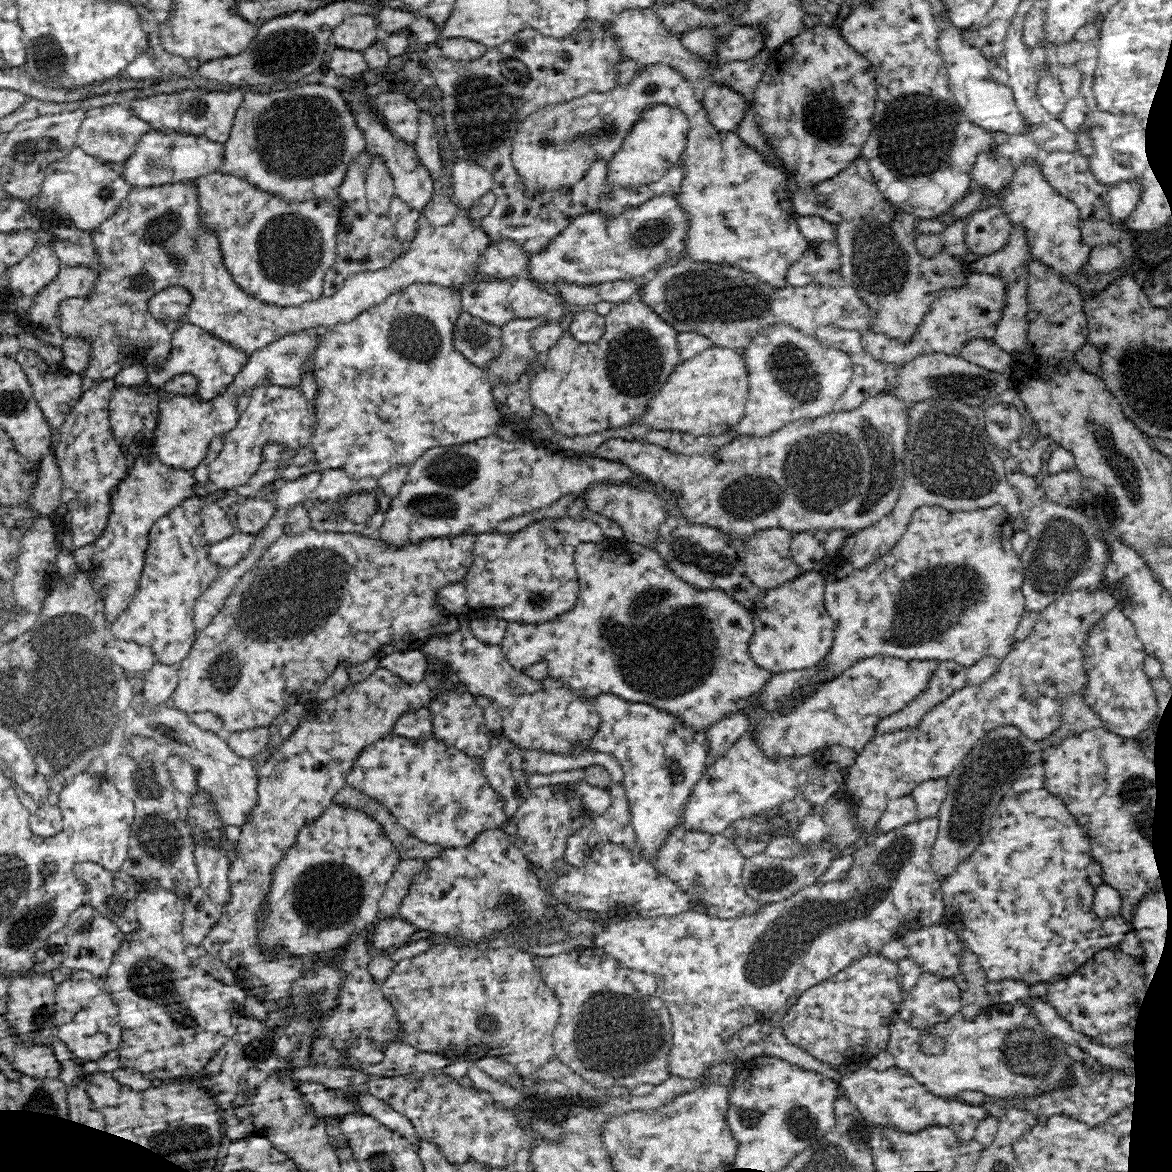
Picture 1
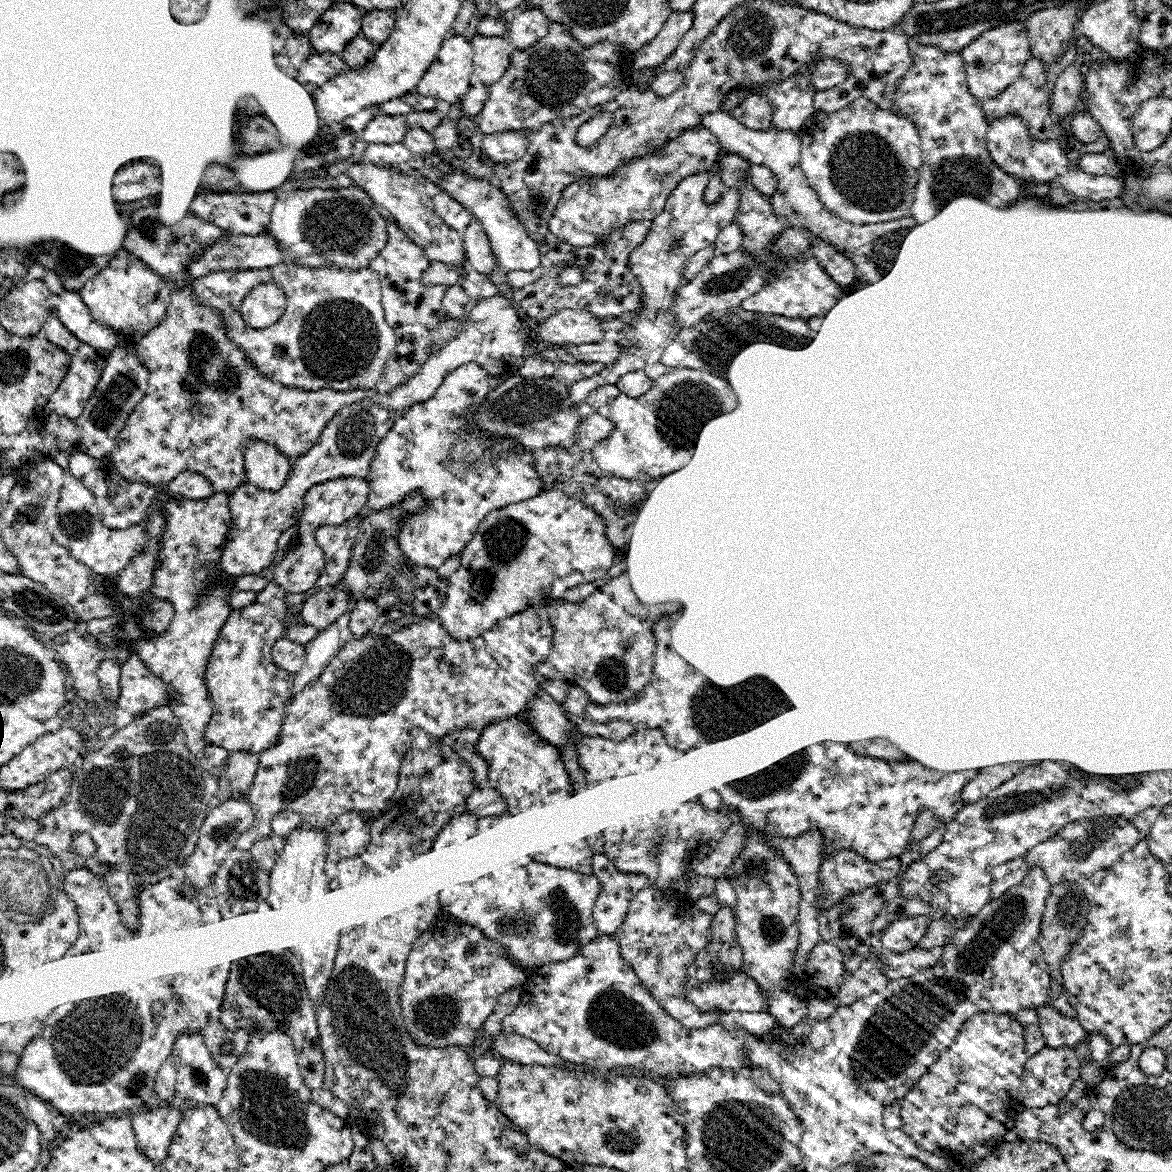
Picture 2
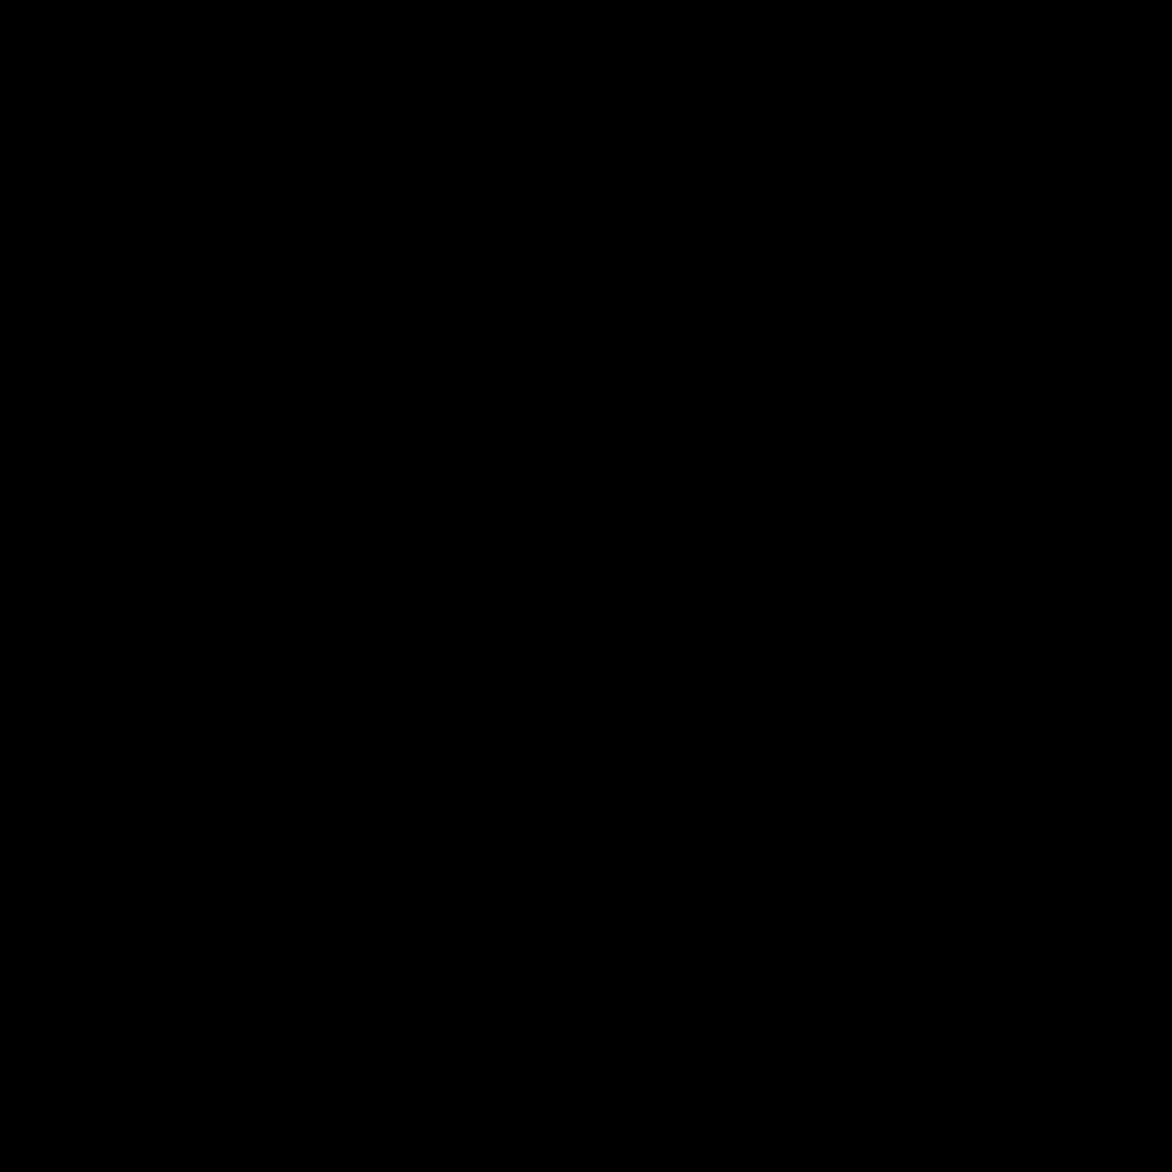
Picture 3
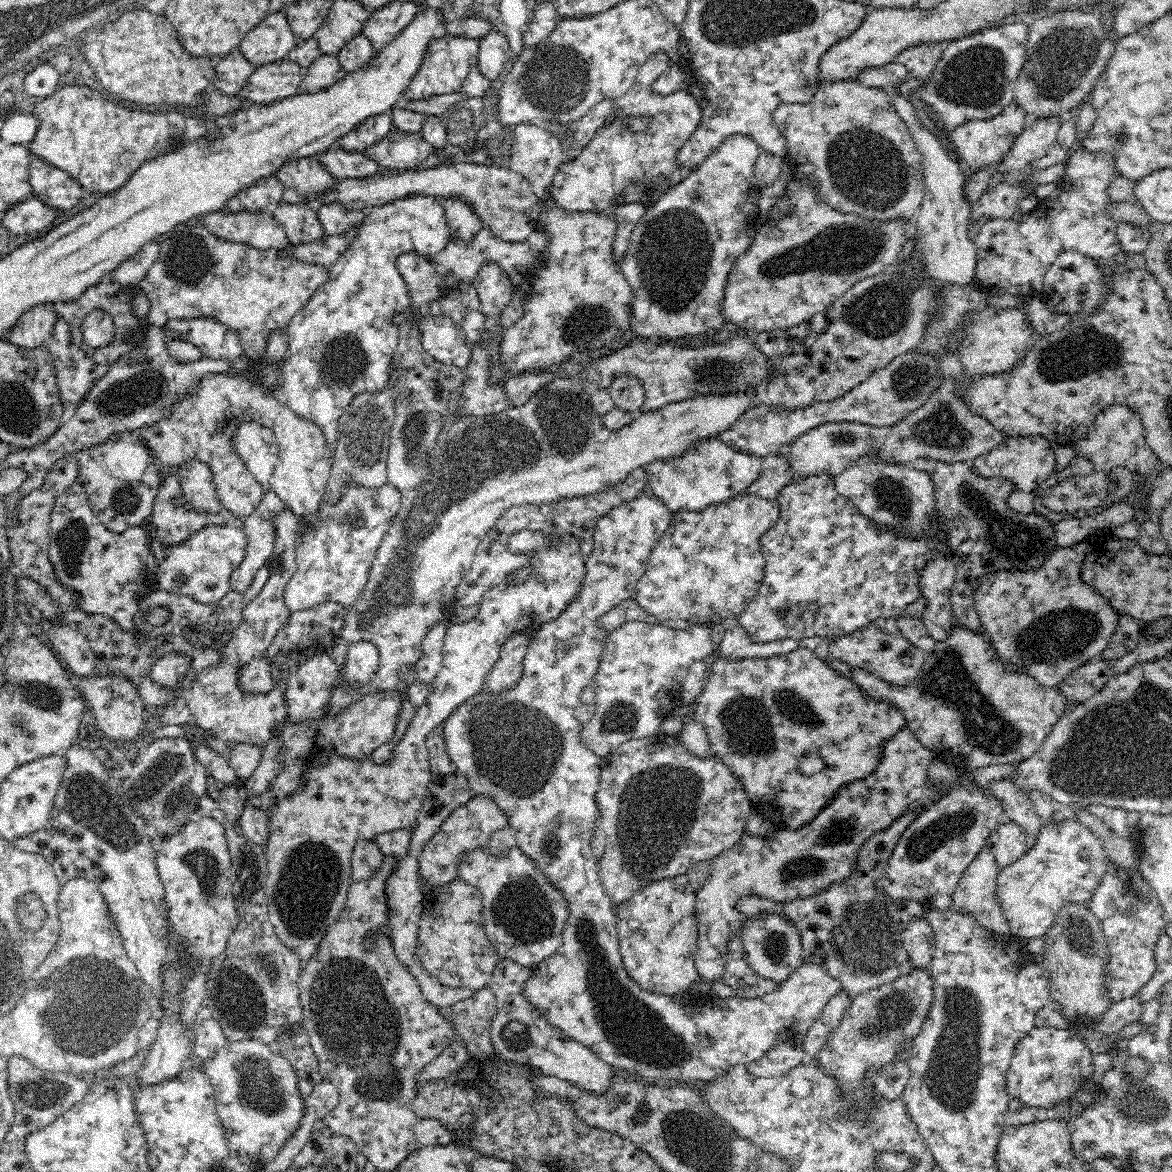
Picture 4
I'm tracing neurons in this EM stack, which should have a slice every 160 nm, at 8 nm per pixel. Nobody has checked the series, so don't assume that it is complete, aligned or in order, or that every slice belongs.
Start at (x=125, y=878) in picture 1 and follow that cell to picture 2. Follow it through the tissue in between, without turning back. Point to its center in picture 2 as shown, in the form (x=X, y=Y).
(x=225, y=1048)

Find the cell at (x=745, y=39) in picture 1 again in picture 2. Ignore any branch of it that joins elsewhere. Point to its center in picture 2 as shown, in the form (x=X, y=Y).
(x=755, y=113)

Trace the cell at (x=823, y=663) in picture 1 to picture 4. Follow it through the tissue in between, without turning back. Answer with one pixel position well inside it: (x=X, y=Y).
(x=1049, y=622)

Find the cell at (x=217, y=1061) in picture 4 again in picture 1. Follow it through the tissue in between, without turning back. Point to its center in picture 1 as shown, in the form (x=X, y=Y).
(x=173, y=1018)

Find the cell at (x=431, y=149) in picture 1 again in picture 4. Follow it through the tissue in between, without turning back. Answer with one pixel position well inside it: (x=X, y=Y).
(x=494, y=289)

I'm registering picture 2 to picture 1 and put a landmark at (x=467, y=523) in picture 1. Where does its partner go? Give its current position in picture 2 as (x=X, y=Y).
(x=535, y=591)

